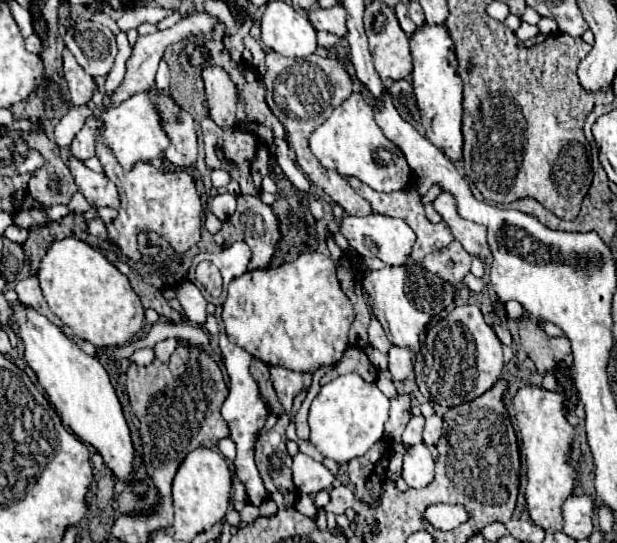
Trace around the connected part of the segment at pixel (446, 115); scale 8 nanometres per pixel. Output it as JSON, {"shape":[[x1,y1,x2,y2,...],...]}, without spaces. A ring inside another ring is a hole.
{"shape":[[428,26,418,28,410,38,414,70,412,70,412,86,418,102,418,110,422,116,422,126,426,130,426,138,446,154,452,162,462,160,462,80,456,72,456,56,450,34,444,26]]}

